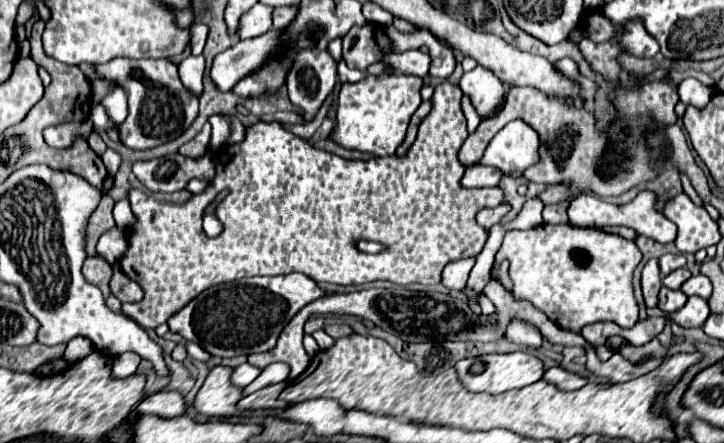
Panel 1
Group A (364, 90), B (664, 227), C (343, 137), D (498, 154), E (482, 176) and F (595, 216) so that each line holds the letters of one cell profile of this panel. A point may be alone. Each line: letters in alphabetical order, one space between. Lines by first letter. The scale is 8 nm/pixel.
A C
B F
D
E

